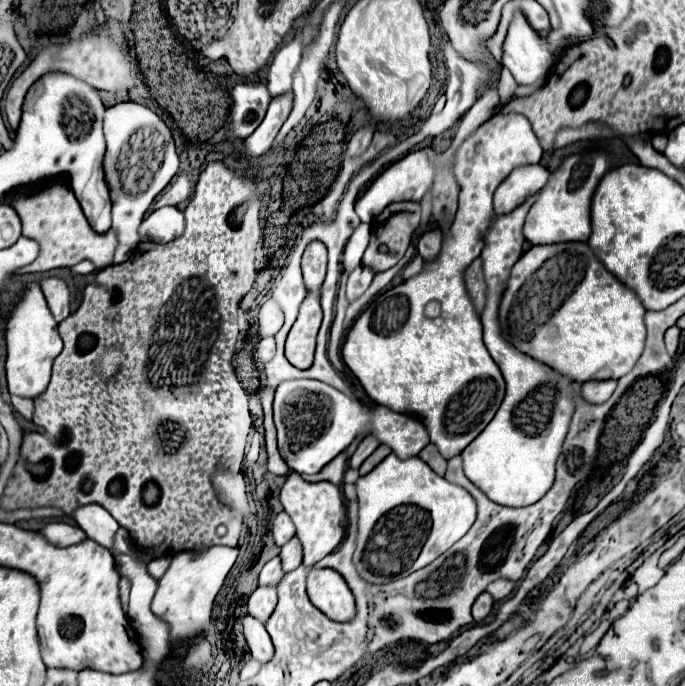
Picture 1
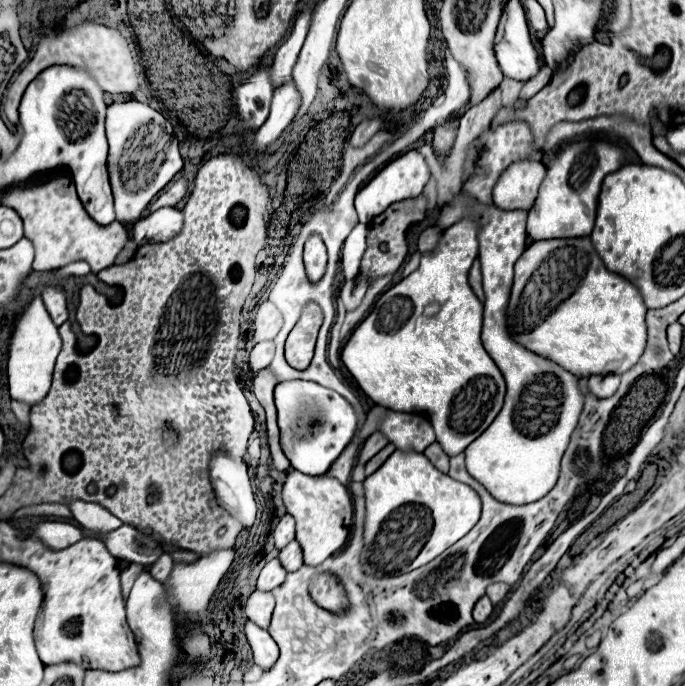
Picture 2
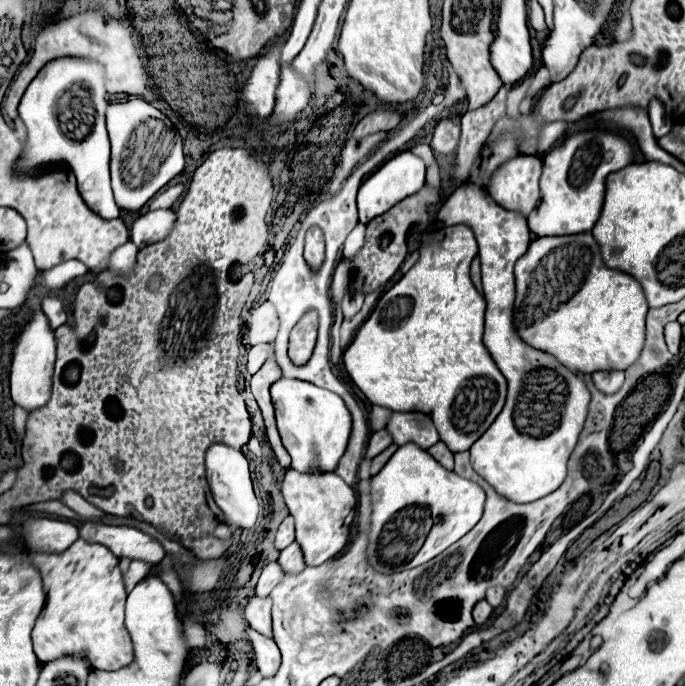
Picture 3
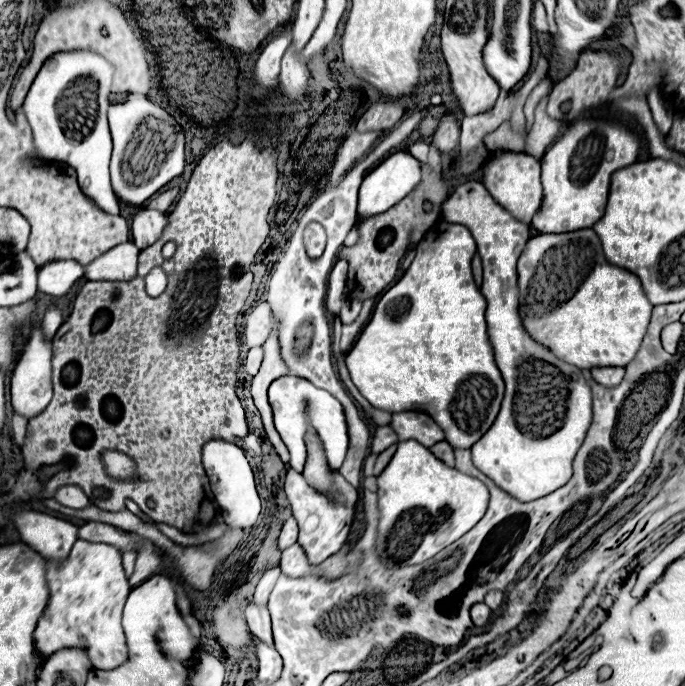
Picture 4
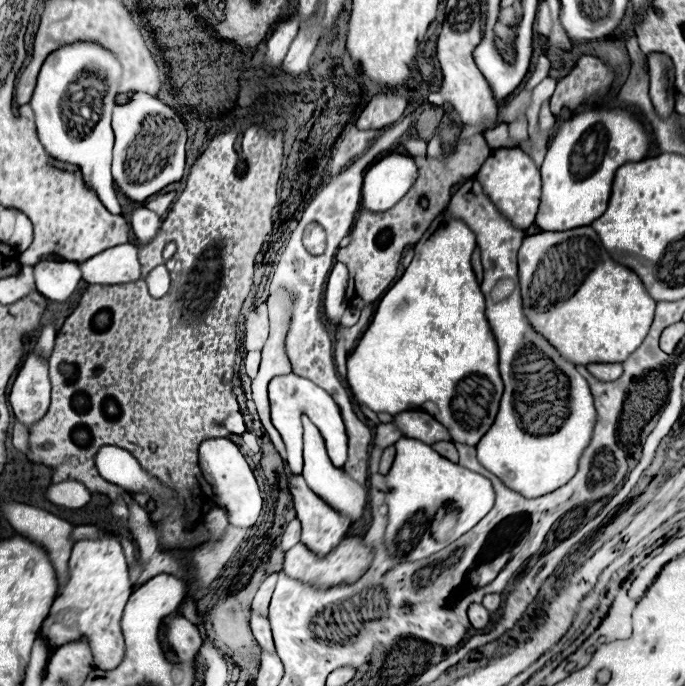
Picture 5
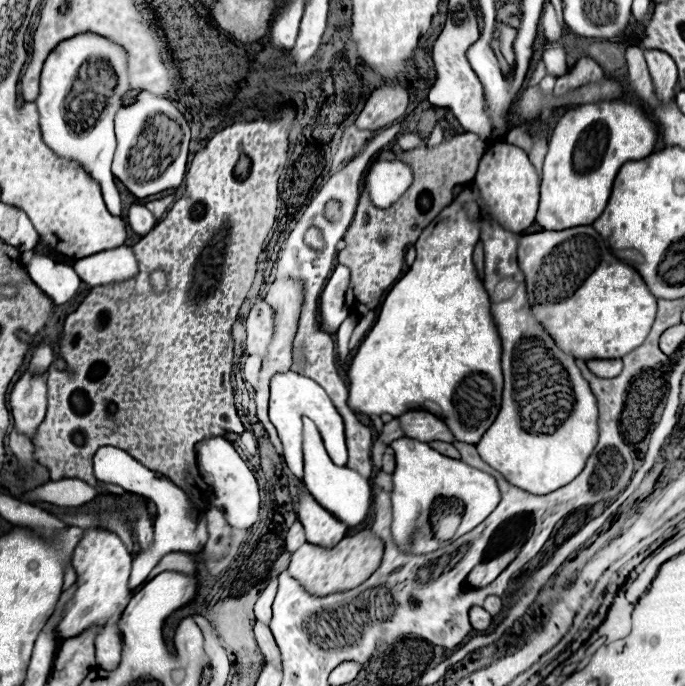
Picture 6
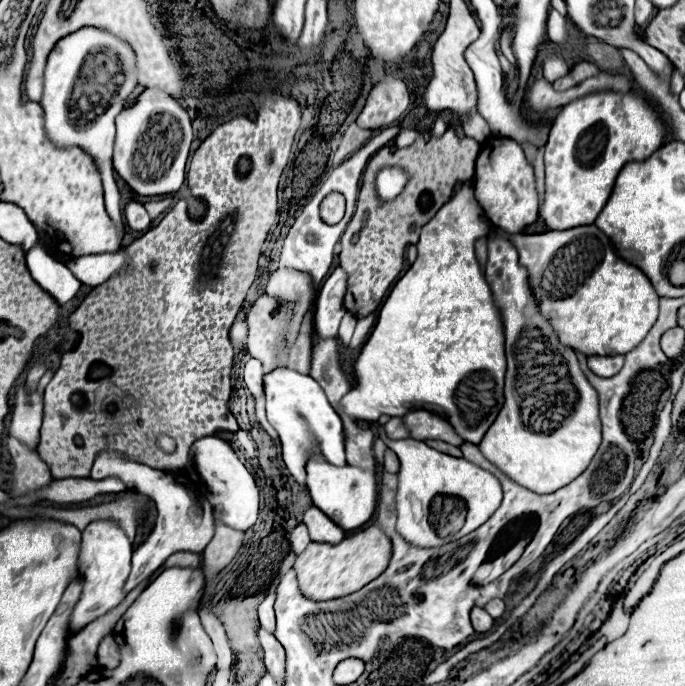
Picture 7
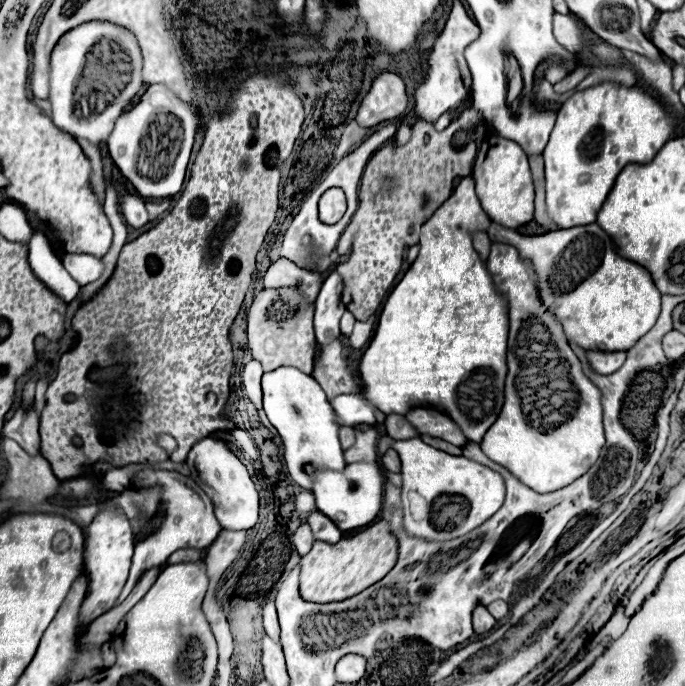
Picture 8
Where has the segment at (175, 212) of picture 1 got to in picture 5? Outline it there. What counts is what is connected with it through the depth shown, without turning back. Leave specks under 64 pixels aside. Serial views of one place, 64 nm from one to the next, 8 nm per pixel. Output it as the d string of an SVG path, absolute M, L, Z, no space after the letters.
M136 208L132 212L132 222L130 224L132 224L132 230L136 234L138 244L148 244L150 240L154 240L154 234L162 226L162 218L148 208Z

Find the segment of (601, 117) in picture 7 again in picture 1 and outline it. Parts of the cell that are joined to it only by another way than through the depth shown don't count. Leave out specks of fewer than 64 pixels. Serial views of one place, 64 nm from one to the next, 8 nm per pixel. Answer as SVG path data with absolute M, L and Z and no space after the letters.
M602 150L572 154L552 172L546 188L536 204L530 208L522 234L532 246L560 244L560 242L586 242L590 236L590 202L600 178L612 170L610 156Z

